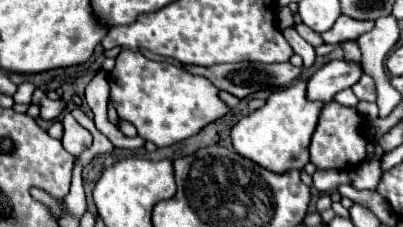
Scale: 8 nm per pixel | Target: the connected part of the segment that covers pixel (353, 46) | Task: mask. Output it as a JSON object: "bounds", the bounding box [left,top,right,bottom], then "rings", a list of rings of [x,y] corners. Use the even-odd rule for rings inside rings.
{"bounds":[341,40,361,62],"rings":[[[345,40],[341,44],[343,52],[345,52],[345,60],[353,60],[353,62],[361,62],[361,52],[359,52],[359,46],[355,40]]]}

